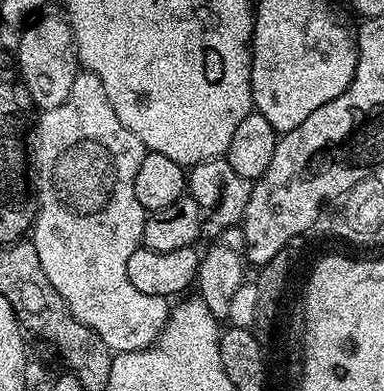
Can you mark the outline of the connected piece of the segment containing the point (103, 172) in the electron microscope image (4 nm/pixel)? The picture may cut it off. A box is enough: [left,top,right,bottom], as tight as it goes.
[32,70,172,352]

